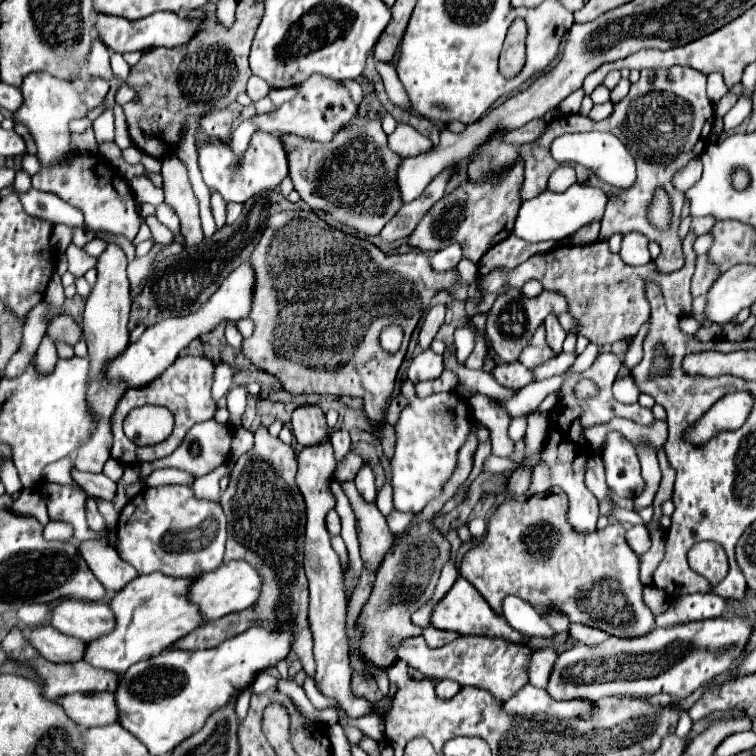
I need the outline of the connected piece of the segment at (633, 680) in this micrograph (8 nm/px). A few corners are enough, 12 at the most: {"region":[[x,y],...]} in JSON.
{"region":[[711,618],[557,656],[555,700],[687,698],[751,630]]}

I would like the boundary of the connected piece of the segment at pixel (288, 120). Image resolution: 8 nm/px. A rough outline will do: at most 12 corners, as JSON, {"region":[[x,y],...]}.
{"region":[[313,74],[293,100],[255,116],[265,132],[331,142],[357,104],[339,80]]}

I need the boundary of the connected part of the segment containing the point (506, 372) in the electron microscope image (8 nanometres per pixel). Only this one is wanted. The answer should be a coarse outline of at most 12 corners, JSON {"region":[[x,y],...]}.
{"region":[[497,364],[493,376],[515,392],[535,380],[523,364]]}

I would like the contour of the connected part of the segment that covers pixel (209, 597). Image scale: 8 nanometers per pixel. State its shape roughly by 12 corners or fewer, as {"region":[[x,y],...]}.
{"region":[[247,562],[195,578],[187,600],[205,622],[249,608],[261,580]]}

